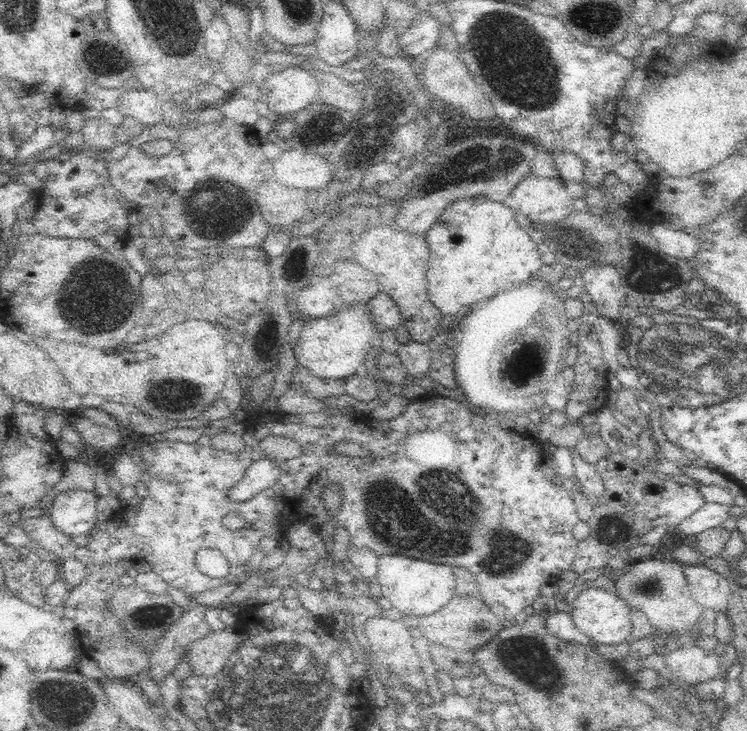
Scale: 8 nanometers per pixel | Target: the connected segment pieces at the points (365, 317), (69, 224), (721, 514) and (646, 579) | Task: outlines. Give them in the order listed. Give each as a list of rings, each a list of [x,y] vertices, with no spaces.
[[[370,303],[344,304],[340,310],[330,316],[310,319],[301,330],[299,341],[293,349],[296,361],[310,370],[312,375],[323,379],[347,379],[362,371],[362,362],[373,344],[377,343],[377,336],[374,321],[370,319]]]
[[[93,150],[63,151],[54,159],[42,158],[32,170],[33,175],[41,178],[44,186],[37,193],[37,211],[28,219],[35,226],[36,232],[56,238],[88,239],[97,241],[102,247],[123,245],[128,239],[126,217],[130,212],[135,212],[133,206],[120,194],[109,180],[109,170],[100,152]]]
[[[716,502],[704,503],[704,506],[676,525],[672,531],[686,536],[698,535],[710,528],[718,527],[724,520],[730,518],[731,508]]]
[[[643,558],[627,564],[622,574],[617,578],[618,595],[628,601],[630,605],[636,605],[640,611],[648,616],[652,625],[662,632],[676,632],[694,626],[705,609],[703,605],[696,604],[692,597],[688,581],[684,574],[684,565],[676,561],[656,558]]]

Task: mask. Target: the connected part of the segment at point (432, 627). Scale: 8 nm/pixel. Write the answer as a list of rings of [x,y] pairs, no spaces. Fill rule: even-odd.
[[[454,596],[444,608],[440,608],[426,617],[424,624],[420,624],[422,634],[442,646],[448,646],[452,650],[476,650],[484,646],[488,640],[496,636],[502,629],[502,624],[495,613],[490,612],[490,608],[478,600],[476,596]]]

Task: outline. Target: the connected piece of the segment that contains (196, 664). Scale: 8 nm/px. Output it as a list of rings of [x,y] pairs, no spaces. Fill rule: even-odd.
[[[226,627],[219,631],[210,631],[202,640],[195,640],[189,646],[189,664],[192,674],[198,676],[214,676],[232,652],[236,652],[242,644],[244,635]]]

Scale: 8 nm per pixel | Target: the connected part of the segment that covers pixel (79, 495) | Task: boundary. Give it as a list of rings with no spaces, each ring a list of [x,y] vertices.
[[[71,489],[55,496],[49,517],[59,532],[72,538],[87,535],[98,521],[94,492]]]

